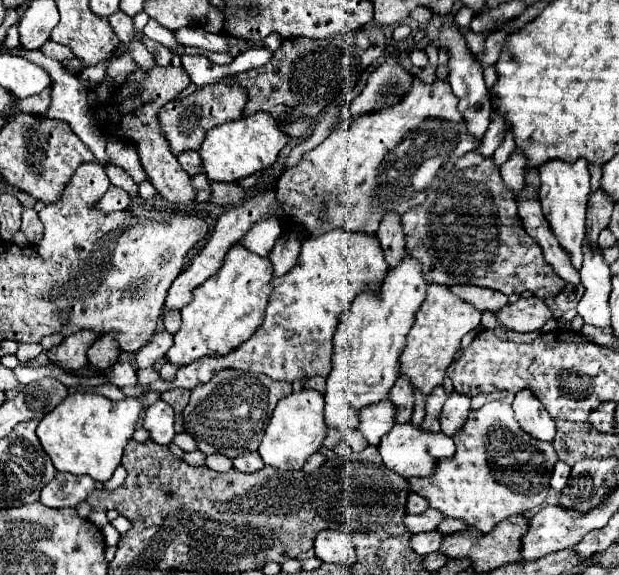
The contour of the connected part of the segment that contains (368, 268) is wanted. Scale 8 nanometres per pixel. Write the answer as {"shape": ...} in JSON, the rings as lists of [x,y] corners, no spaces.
{"shape":[[[334,229],[328,231],[320,237],[310,237],[302,243],[300,249],[300,257],[298,257],[298,265],[284,277],[276,277],[272,281],[274,291],[270,295],[268,307],[264,311],[264,321],[262,325],[254,331],[254,335],[244,341],[236,351],[230,351],[228,355],[208,355],[208,359],[198,359],[196,363],[190,363],[188,367],[180,367],[176,373],[176,379],[166,381],[166,379],[158,379],[150,385],[140,385],[138,381],[138,373],[130,363],[116,363],[112,365],[112,369],[108,371],[106,377],[94,377],[90,379],[92,385],[102,385],[102,383],[114,383],[118,387],[140,387],[142,391],[170,391],[176,387],[186,387],[192,389],[198,383],[206,383],[210,381],[214,371],[220,369],[240,369],[240,371],[256,371],[256,373],[264,373],[276,381],[296,381],[302,377],[314,377],[314,375],[328,375],[328,371],[332,369],[332,351],[334,351],[334,333],[338,329],[338,323],[344,315],[344,311],[348,311],[348,307],[352,305],[352,299],[372,287],[372,291],[376,291],[376,287],[380,285],[384,273],[386,273],[388,263],[384,263],[384,253],[380,247],[380,241],[376,239],[376,235],[370,235],[366,231],[356,231],[356,233],[348,233],[346,229]]]}

